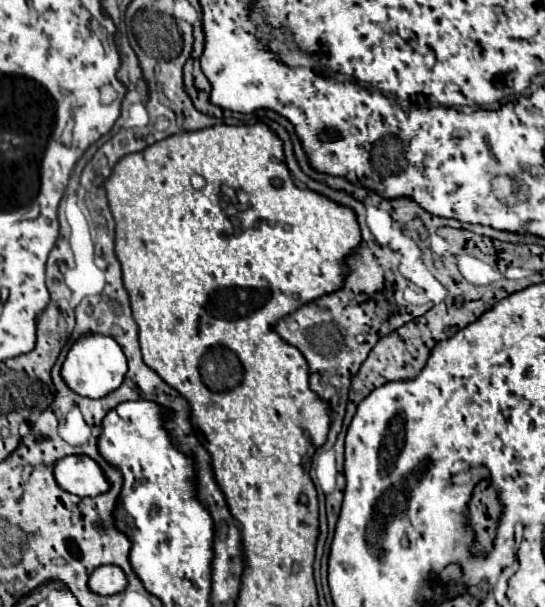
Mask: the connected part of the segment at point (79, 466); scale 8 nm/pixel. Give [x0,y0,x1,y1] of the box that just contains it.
[53,456,109,496]

